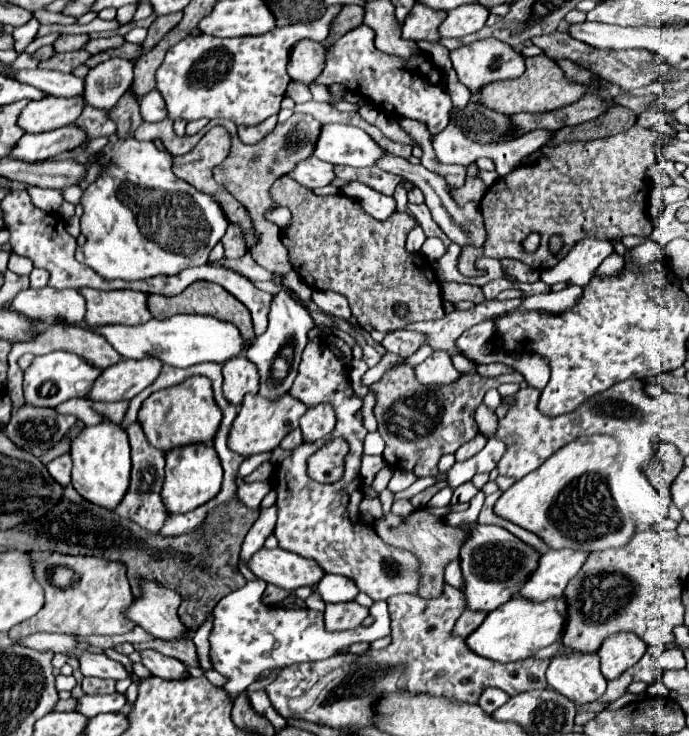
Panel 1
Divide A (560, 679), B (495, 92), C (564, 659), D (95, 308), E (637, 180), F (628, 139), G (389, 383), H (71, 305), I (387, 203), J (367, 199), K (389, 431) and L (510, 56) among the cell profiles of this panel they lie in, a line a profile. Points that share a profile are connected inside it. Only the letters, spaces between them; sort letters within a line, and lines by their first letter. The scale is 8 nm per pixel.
A C
B
D
E F
G K
H
I J
L

